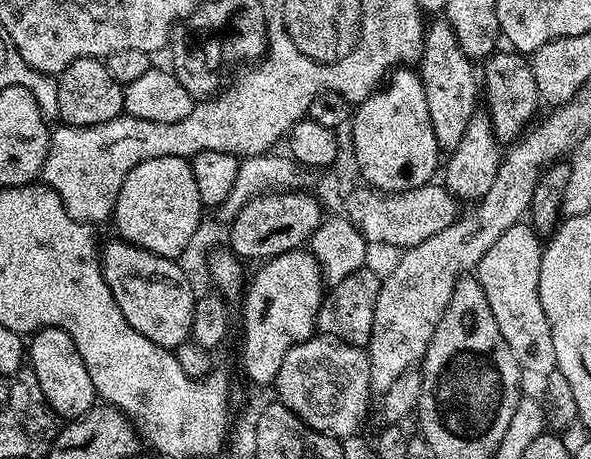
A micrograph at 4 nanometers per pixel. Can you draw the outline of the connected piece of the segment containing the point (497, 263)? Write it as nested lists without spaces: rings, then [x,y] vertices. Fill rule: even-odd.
[[[518,223],[507,227],[487,255],[479,259],[475,270],[478,283],[487,297],[487,307],[537,307],[539,299],[539,267],[543,241],[536,229],[529,223]],[[541,240],[541,241],[540,241]]]

